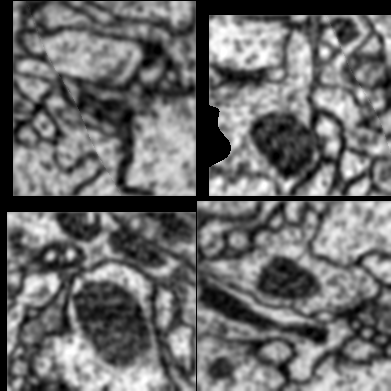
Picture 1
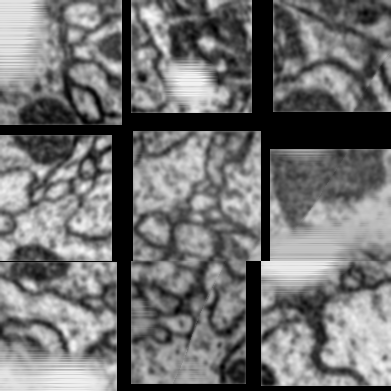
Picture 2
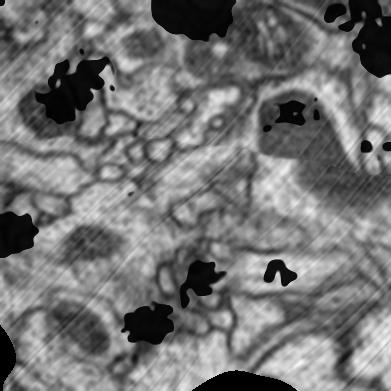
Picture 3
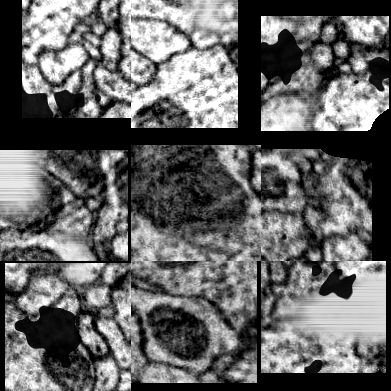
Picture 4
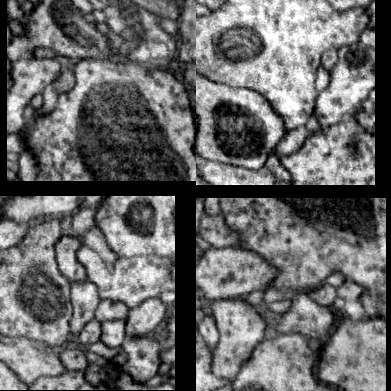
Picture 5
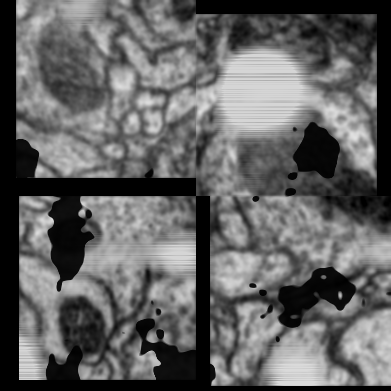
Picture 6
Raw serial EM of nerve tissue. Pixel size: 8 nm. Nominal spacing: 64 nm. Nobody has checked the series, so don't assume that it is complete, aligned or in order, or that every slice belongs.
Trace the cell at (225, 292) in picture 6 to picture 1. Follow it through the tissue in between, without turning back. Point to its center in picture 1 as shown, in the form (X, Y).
(77, 54)

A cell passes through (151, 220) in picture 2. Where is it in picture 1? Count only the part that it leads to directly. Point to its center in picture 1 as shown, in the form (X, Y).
(383, 268)

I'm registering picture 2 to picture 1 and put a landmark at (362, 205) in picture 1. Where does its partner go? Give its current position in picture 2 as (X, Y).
(143, 175)

